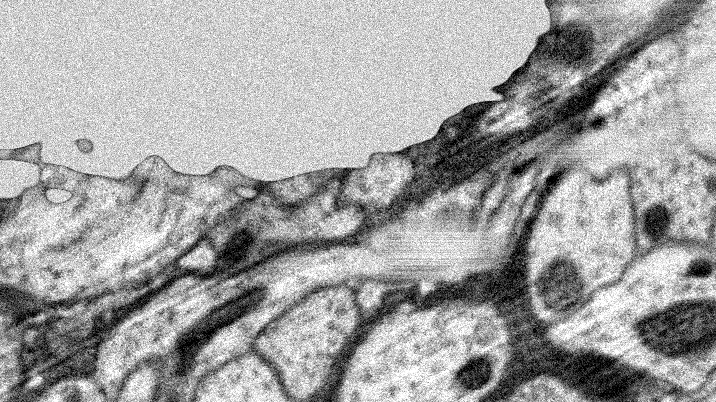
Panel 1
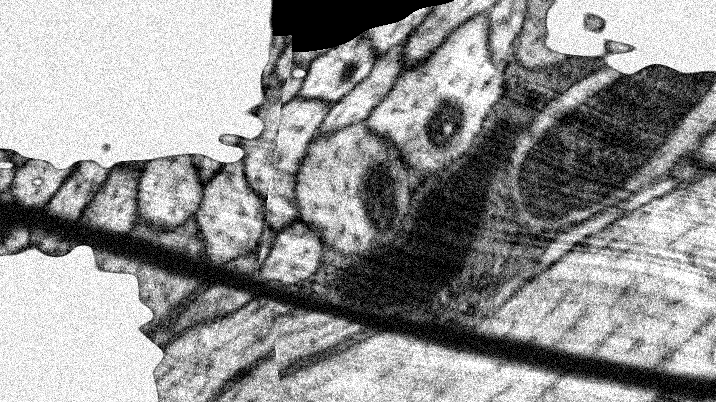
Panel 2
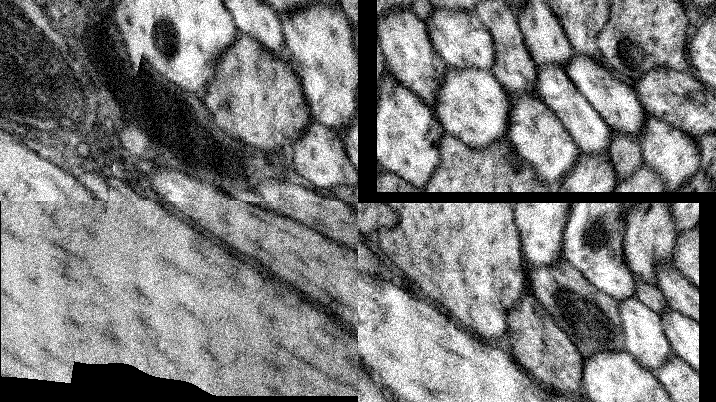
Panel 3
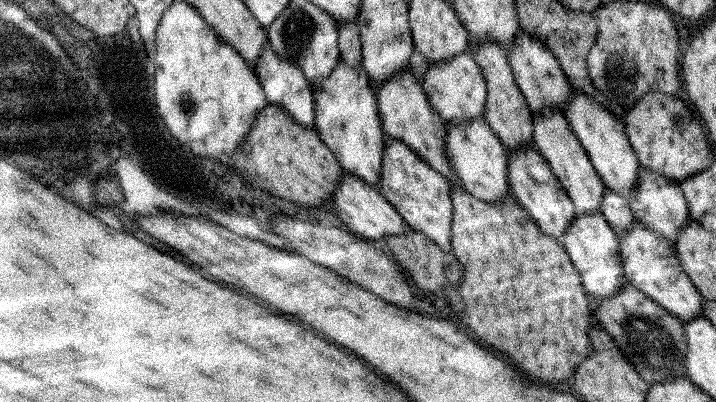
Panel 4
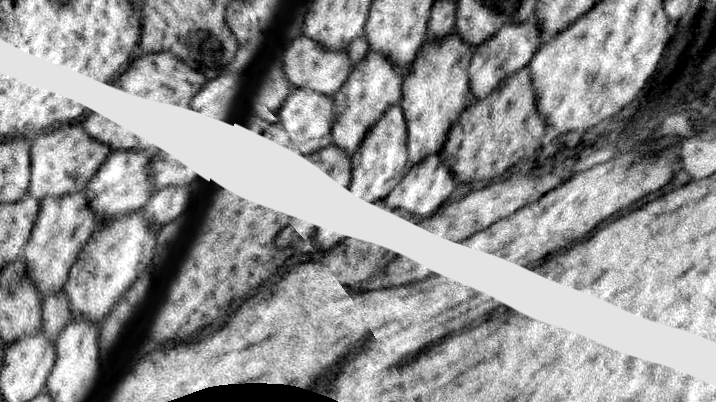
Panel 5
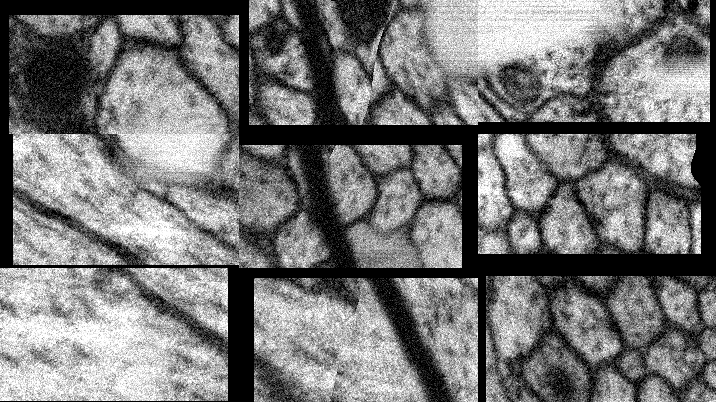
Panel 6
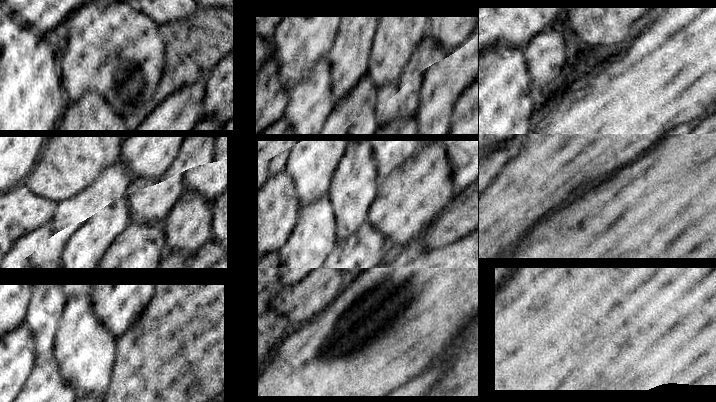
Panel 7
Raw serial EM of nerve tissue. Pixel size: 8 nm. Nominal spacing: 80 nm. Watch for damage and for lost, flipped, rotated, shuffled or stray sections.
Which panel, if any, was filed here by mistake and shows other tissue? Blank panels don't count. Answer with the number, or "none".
1

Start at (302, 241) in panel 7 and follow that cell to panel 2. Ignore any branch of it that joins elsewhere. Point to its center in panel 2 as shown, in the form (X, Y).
(228, 223)

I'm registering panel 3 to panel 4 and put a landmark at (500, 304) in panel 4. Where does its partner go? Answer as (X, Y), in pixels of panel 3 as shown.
(436, 262)

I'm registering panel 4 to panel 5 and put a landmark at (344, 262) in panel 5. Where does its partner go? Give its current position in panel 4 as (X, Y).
(429, 272)

